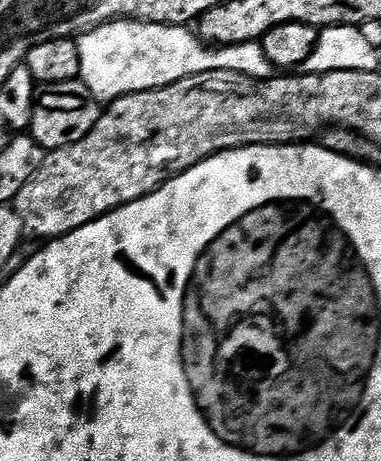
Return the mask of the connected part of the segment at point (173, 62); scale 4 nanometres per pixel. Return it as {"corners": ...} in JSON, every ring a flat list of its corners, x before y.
{"corners":[[126,19,106,21,82,34,77,44,81,55,79,77,100,103,110,103,130,93,164,89,205,71,237,71,259,81,273,73,269,55,265,55,259,41,213,45,185,25,158,25]]}

